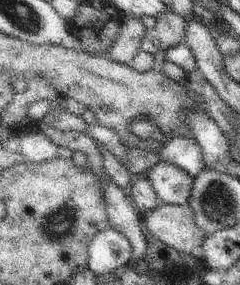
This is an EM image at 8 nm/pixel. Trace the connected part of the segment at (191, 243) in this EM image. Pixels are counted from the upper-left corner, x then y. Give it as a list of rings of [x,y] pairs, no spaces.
[[[165,203],[157,210],[154,210],[153,214],[144,215],[142,219],[146,221],[149,234],[154,236],[156,241],[163,240],[171,248],[175,248],[181,252],[188,252],[189,254],[195,254],[197,250],[203,248],[210,236],[199,226],[197,212],[195,212],[195,208],[190,203],[187,205]]]

